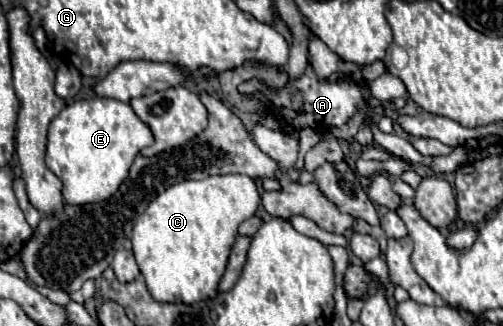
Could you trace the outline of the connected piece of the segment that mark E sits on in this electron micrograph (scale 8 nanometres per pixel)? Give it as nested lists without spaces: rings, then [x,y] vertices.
[[[85,98],[77,100],[69,106],[65,106],[57,118],[51,120],[49,134],[47,134],[47,154],[45,162],[53,174],[63,182],[63,196],[65,202],[71,206],[83,206],[83,204],[95,204],[101,200],[107,200],[111,194],[117,192],[121,182],[129,174],[129,166],[135,160],[135,156],[141,152],[141,148],[151,146],[153,134],[147,124],[143,124],[137,114],[131,110],[129,104],[111,100],[111,98]]]

